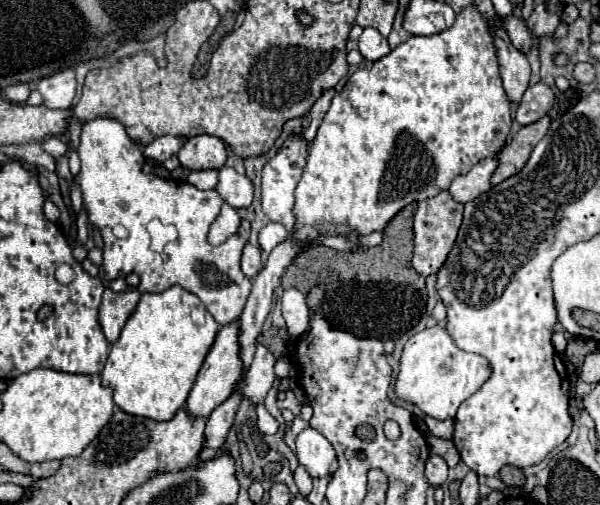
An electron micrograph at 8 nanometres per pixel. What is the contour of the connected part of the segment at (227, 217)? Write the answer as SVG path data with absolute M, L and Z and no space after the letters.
M224 204L220 210L220 216L216 218L216 222L210 228L208 242L222 244L230 236L234 236L238 232L238 228L240 228L240 214L230 204Z

